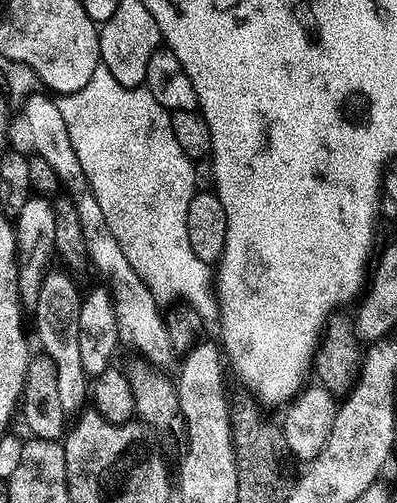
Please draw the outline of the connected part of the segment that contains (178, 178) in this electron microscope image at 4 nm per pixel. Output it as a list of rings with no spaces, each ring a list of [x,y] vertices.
[[[144,87],[119,88],[118,109],[110,105],[94,105],[90,92],[85,88],[78,93],[59,96],[57,102],[60,115],[64,115],[64,123],[68,126],[76,159],[80,159],[80,167],[84,167],[84,175],[96,195],[96,203],[100,203],[100,211],[104,211],[104,219],[108,219],[108,227],[112,227],[116,243],[120,243],[120,251],[124,251],[132,270],[151,289],[157,302],[170,303],[181,299],[202,318],[217,318],[220,306],[212,288],[211,266],[193,254],[188,241],[188,205],[196,192],[193,185],[195,162],[180,151],[180,143],[176,143],[176,135],[172,135],[170,110],[160,107]]]

